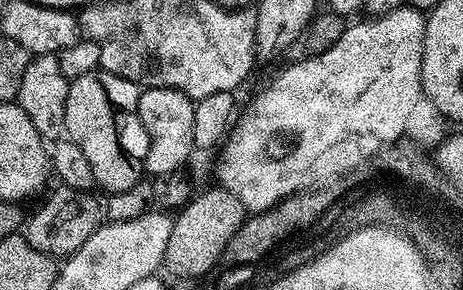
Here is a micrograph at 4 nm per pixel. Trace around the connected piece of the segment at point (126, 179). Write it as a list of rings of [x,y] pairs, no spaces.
[[[102,69],[70,80],[65,97],[65,135],[85,153],[96,184],[104,187],[104,192],[130,189],[144,178],[147,133],[138,113],[140,90],[138,83]]]

